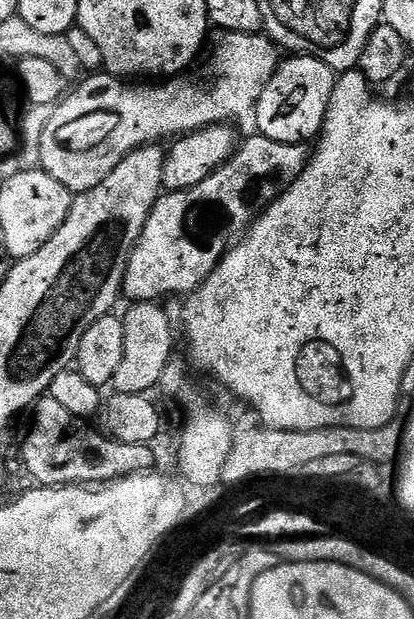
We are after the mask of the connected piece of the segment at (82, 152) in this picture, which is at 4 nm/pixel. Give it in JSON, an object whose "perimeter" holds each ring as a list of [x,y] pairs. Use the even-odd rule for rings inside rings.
{"perimeter":[[[221,32],[213,44],[213,53],[202,72],[182,74],[164,82],[157,82],[154,88],[140,88],[140,83],[126,82],[124,79],[108,74],[93,74],[77,89],[70,91],[52,109],[52,116],[43,130],[40,167],[55,182],[59,182],[69,192],[80,194],[99,186],[123,158],[130,156],[137,148],[156,145],[164,136],[180,138],[212,124],[229,124],[240,116],[254,111],[257,100],[263,94],[267,82],[277,73],[279,63],[278,45],[264,34],[251,32]]]}

